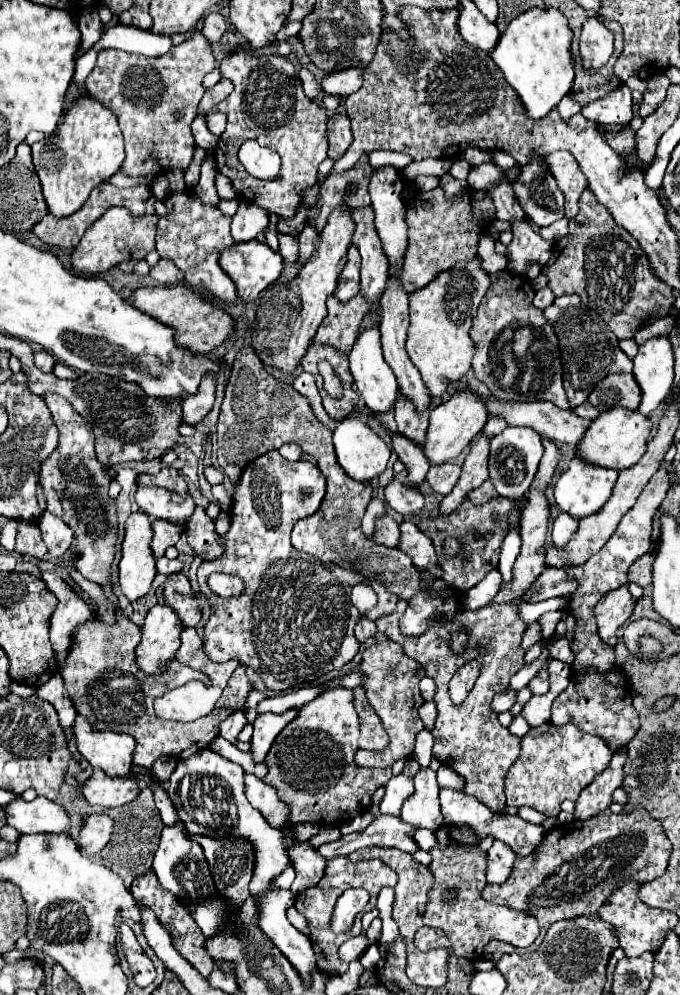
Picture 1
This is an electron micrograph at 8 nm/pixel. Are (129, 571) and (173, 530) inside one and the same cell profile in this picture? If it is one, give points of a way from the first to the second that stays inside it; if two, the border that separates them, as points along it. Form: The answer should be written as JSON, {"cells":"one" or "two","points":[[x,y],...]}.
{"cells":"two","points":[[152,519],[154,537],[151,537],[151,551],[154,553],[154,556],[157,559]]}

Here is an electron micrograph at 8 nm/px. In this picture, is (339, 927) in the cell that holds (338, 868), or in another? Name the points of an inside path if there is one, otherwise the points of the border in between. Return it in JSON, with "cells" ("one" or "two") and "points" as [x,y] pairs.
{"cells":"two","points":[[348,932],[336,934],[331,928],[336,902],[339,897],[343,896],[346,890],[363,888],[369,892],[369,902],[364,906],[360,916]]}

